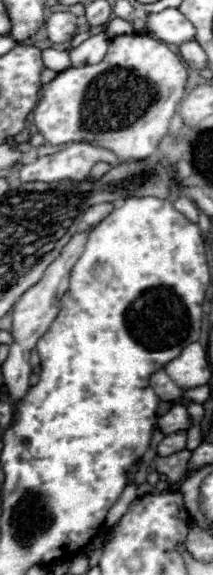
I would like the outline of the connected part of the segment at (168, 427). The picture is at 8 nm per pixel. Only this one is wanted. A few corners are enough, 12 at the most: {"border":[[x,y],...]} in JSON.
{"border":[[174,404],[160,420],[164,434],[188,430],[188,410]]}

